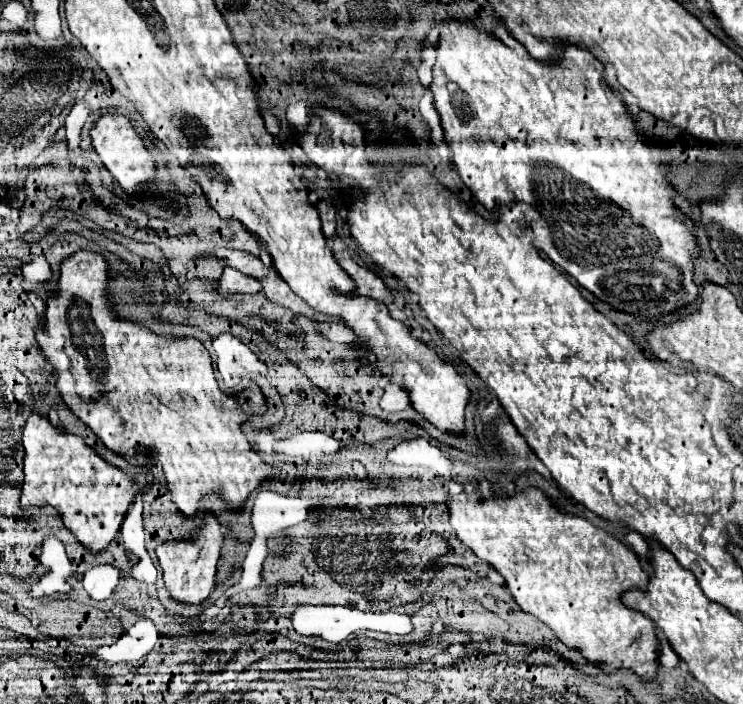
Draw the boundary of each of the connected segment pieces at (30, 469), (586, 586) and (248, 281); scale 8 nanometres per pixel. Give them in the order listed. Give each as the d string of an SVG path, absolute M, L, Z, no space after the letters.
M31 412L27 418L27 424L23 428L23 448L25 448L25 482L21 486L21 516L33 516L29 508L43 508L51 506L61 518L67 530L75 534L75 540L89 552L99 554L103 552L117 536L123 518L133 502L133 498L145 490L145 484L153 480L133 480L135 476L121 472L107 464L93 448L89 448L83 438L75 434L67 434L63 430L55 430L45 416L39 416L37 412Z
M527 488L515 496L503 500L487 500L449 504L449 522L457 538L467 544L481 560L489 562L507 582L507 590L513 594L515 602L523 612L533 614L543 624L547 624L557 640L567 648L579 652L589 664L597 664L607 672L617 668L633 670L643 680L653 680L659 666L659 632L647 616L627 610L621 596L633 588L647 588L649 576L643 572L639 558L617 538L599 532L585 518L567 514L553 506L545 494L537 488Z
M225 268L223 276L219 278L219 284L215 288L215 292L223 298L227 298L231 294L257 294L259 290L261 290L259 280L243 276L241 272L237 272L233 268Z

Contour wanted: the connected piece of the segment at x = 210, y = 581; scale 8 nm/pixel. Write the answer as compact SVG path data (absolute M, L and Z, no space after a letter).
M205 514L205 524L199 530L197 540L169 542L155 548L155 554L163 568L163 580L165 580L167 592L175 602L197 606L209 598L215 586L215 566L219 560L221 544L223 544L223 526L217 522L215 516Z

